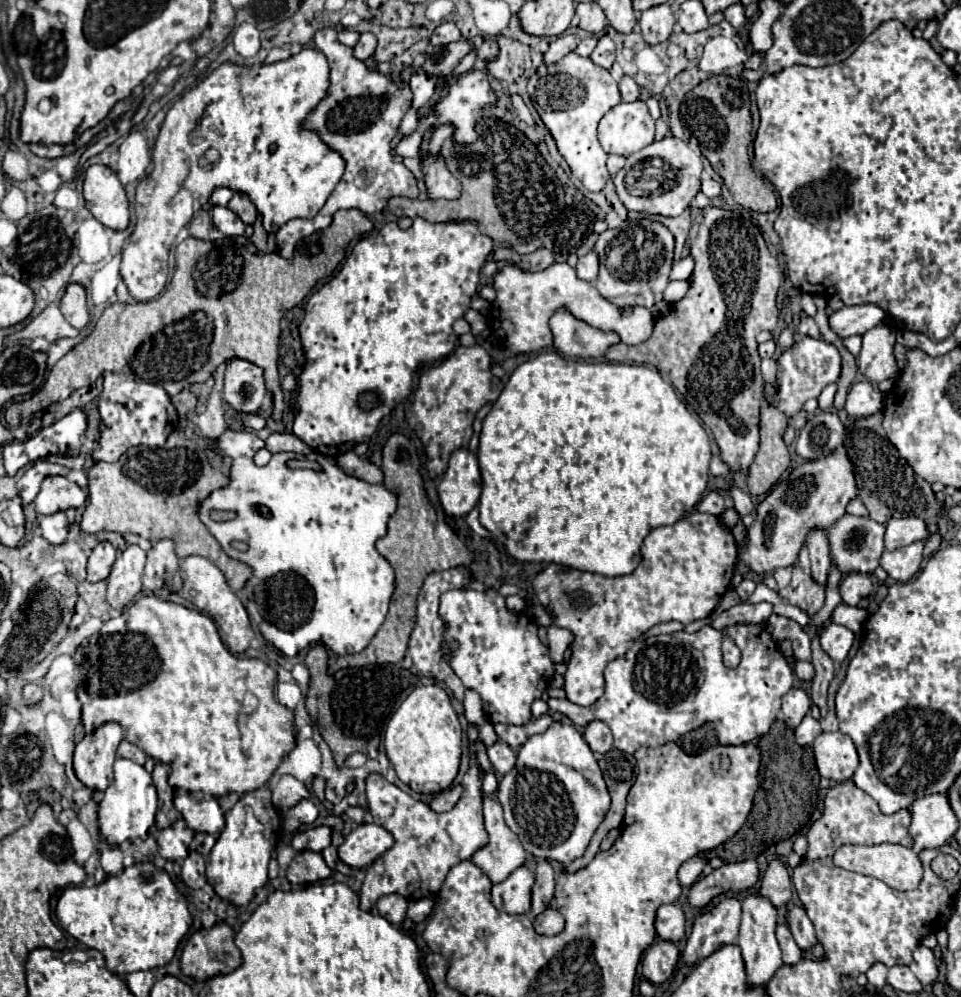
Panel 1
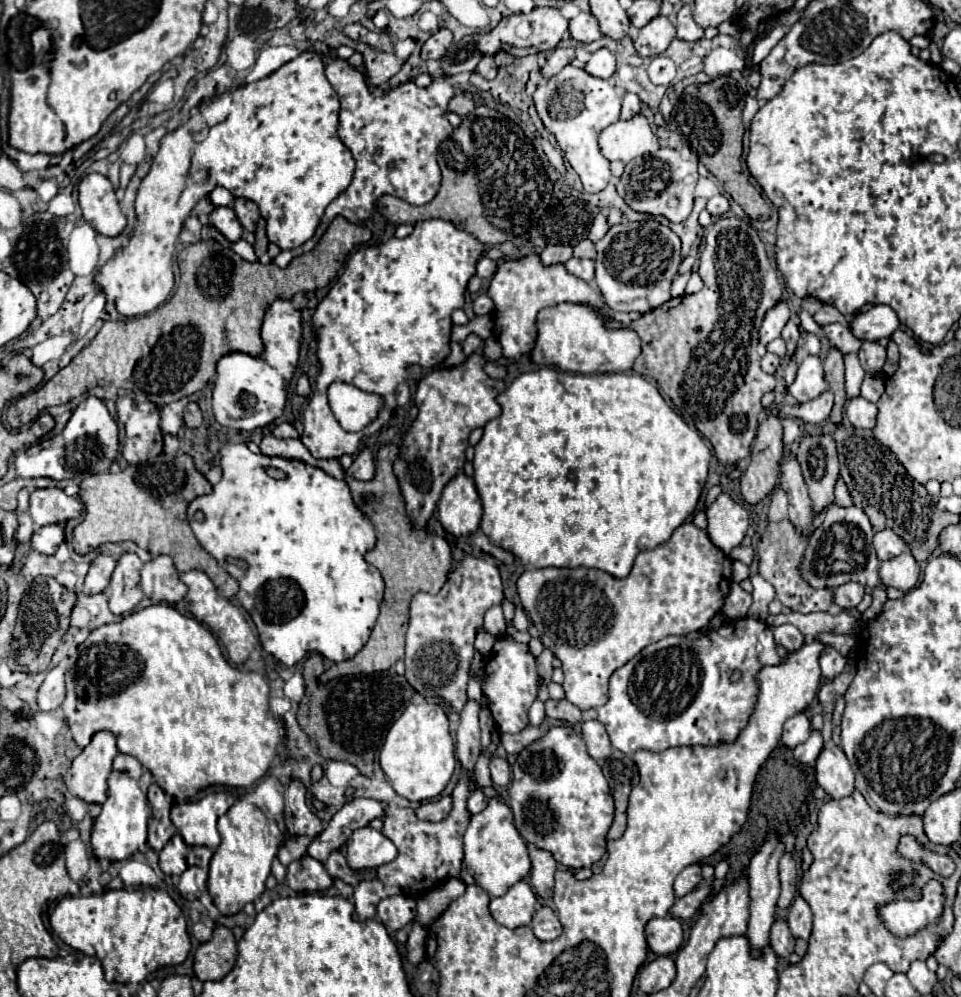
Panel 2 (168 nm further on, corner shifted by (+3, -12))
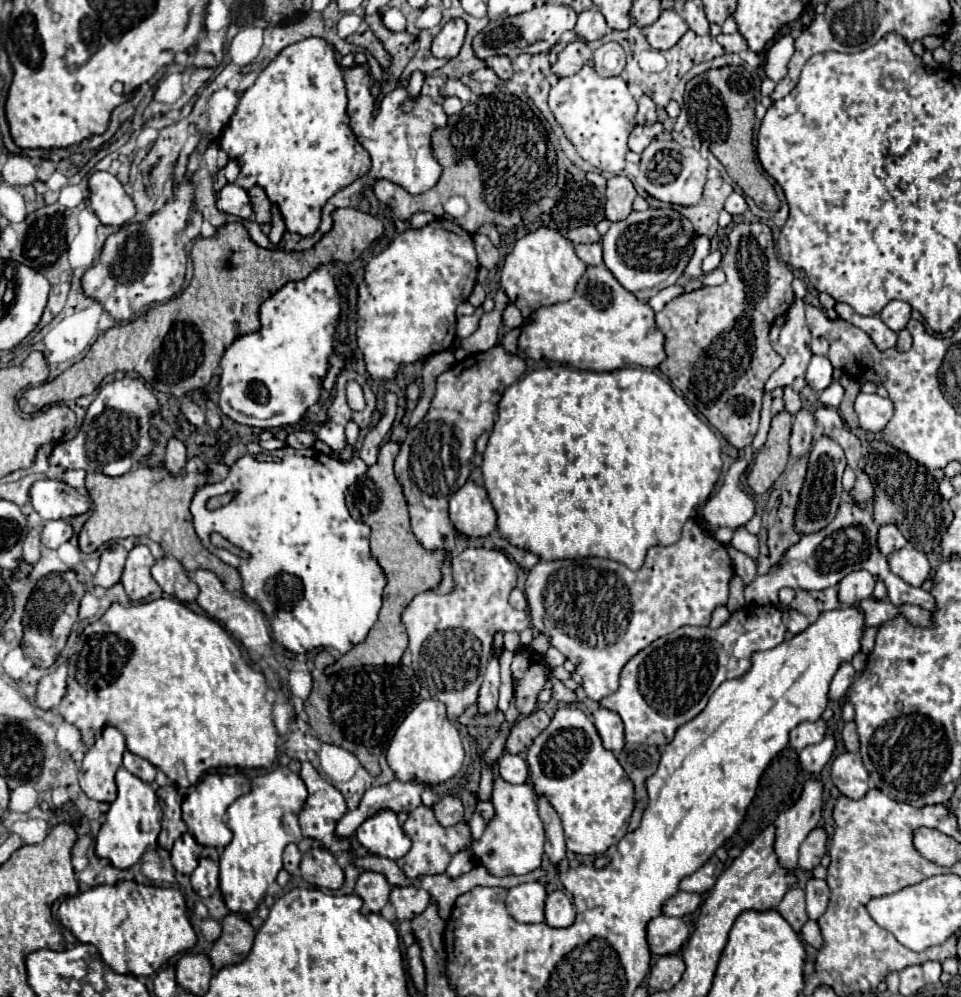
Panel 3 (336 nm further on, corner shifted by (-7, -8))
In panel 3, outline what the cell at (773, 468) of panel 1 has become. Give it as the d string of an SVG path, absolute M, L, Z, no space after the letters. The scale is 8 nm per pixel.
M780 411L772 417L768 441L758 451L754 463L748 469L748 485L754 493L766 493L772 487L772 483L782 475L790 453L790 429L792 415L788 411Z

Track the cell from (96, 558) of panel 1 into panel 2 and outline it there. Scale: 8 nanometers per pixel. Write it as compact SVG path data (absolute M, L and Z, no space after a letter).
M98 555L92 563L90 563L90 571L86 575L86 581L84 581L84 593L86 595L92 595L92 593L102 593L108 583L110 583L110 577L112 577L112 571L114 571L114 565L116 561L110 557L110 555Z

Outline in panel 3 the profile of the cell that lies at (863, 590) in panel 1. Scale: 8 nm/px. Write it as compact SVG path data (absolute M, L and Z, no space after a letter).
M864 569L852 571L838 583L838 601L842 605L854 605L858 601L870 599L874 591L874 583L876 579L868 571Z

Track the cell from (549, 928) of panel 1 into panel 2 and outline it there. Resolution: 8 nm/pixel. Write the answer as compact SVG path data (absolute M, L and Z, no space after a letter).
M546 905L534 913L530 927L532 927L532 933L536 935L536 939L540 939L540 941L554 941L562 935L562 925L560 925L558 917Z

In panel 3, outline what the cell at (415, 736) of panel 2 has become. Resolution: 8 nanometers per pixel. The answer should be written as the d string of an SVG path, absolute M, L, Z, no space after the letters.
M436 699L420 701L412 713L402 721L396 729L394 739L386 751L386 761L390 769L396 773L396 779L402 783L416 779L432 785L440 785L452 779L464 761L464 747L458 735L456 725L452 725L446 717L446 707Z

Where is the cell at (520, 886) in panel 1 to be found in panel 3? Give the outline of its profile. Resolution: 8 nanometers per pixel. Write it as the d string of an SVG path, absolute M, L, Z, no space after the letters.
M538 881L522 883L512 887L506 897L508 913L520 923L542 923L544 921L546 889Z

